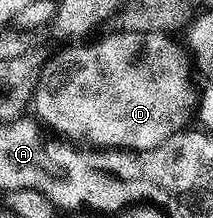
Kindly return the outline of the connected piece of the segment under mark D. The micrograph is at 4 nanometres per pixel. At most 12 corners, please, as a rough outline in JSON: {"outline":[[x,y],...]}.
{"outline":[[173,37],[47,57],[33,117],[90,148],[156,149],[192,118]]}

